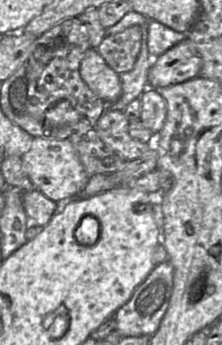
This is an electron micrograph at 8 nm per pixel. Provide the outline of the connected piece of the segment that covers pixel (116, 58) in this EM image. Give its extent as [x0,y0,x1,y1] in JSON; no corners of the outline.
[97,25,141,74]

